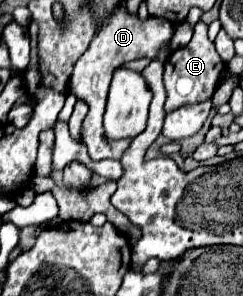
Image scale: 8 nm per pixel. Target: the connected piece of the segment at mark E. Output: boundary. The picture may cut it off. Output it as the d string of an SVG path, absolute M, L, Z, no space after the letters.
M198 22L194 26L194 36L188 42L188 46L184 46L168 56L168 60L164 64L164 88L166 88L164 110L166 112L176 110L184 104L198 104L198 102L212 98L212 94L216 90L216 82L226 66L220 60L216 48L214 48L214 42L208 40L206 32L208 32L208 26L204 22Z

